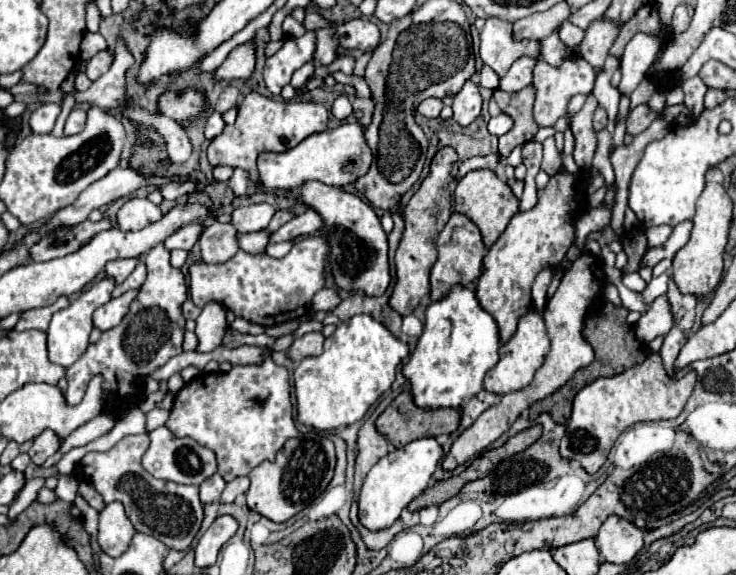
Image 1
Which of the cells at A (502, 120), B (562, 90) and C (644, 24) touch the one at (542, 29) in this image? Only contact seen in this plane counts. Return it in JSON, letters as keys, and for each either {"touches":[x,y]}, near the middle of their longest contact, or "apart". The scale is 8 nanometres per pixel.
{"A":"apart","B":"apart","C":"apart"}

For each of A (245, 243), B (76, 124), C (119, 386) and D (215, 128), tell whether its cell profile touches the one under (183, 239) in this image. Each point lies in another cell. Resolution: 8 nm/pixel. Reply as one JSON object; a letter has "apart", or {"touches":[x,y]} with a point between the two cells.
{"A":"apart","B":"apart","C":{"touches":[166,247]},"D":"apart"}

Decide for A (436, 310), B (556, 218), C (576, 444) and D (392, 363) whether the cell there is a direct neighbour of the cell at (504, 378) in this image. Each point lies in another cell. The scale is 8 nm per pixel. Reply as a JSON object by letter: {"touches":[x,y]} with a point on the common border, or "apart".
{"A":{"touches":[492,367]},"B":{"touches":[517,326]},"C":"apart","D":"apart"}

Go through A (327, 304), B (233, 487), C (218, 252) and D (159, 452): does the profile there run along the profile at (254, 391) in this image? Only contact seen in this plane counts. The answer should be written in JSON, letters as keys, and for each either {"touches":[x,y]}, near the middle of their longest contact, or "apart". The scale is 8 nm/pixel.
{"A":"apart","B":{"touches":[236,477]},"C":"apart","D":{"touches":[196,442]}}

